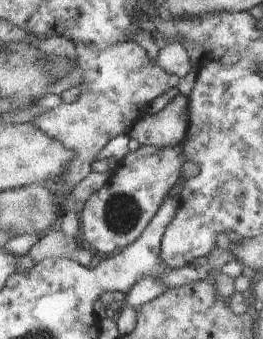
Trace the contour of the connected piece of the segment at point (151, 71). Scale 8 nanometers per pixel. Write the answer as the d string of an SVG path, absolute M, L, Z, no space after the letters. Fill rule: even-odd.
M133 41L113 44L105 50L87 44L74 45L78 67L83 70L83 83L78 86L79 98L71 104L59 104L53 110L41 112L32 122L39 132L53 136L65 144L65 148L75 152L73 164L69 164L67 172L61 179L49 184L54 192L53 198L59 205L70 197L75 185L92 172L92 161L96 160L103 146L119 134L134 134L135 123L147 114L151 102L178 83L177 76L161 70L157 63L150 60L145 48ZM55 186L60 190L55 192Z

